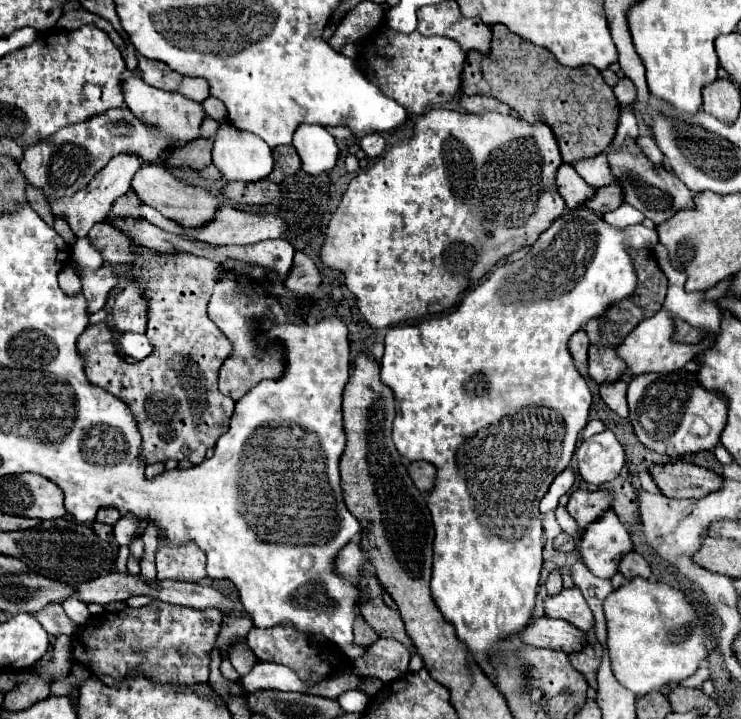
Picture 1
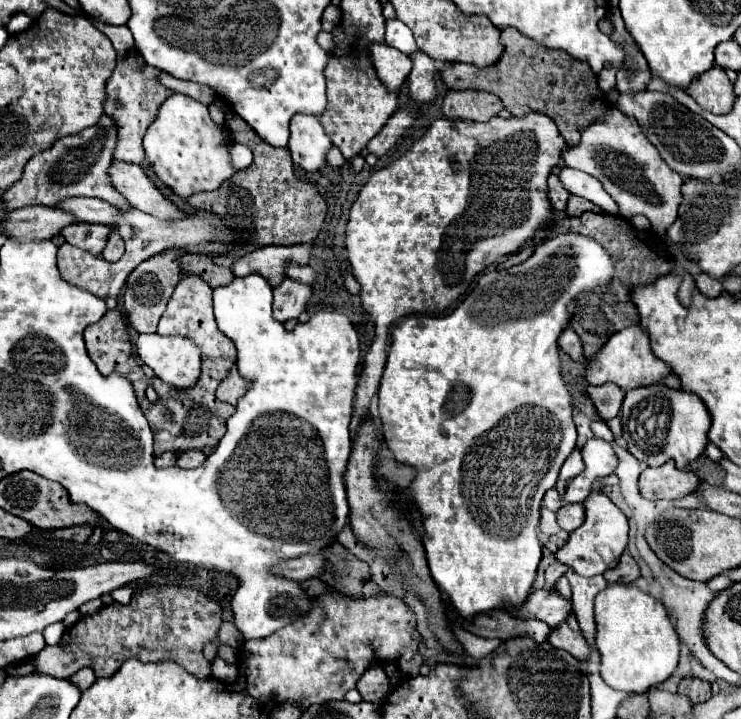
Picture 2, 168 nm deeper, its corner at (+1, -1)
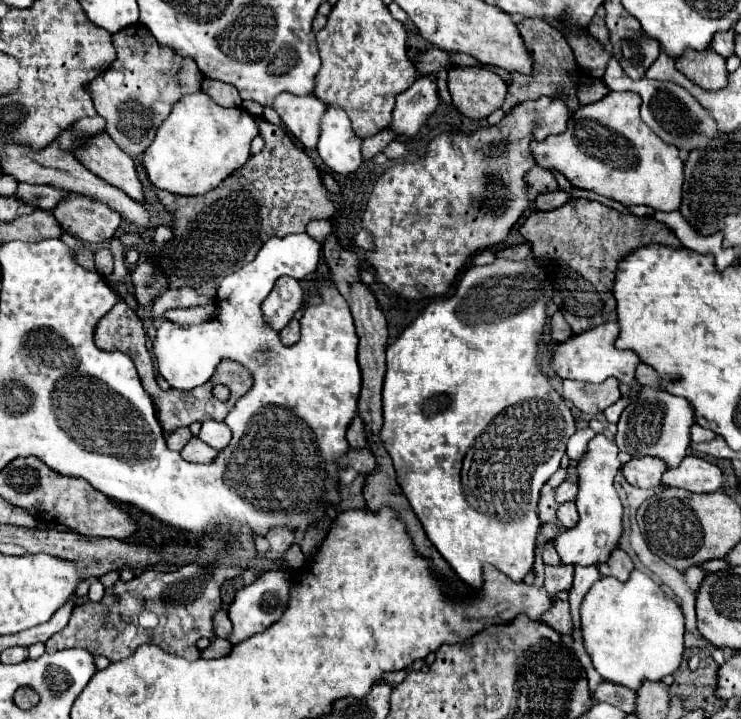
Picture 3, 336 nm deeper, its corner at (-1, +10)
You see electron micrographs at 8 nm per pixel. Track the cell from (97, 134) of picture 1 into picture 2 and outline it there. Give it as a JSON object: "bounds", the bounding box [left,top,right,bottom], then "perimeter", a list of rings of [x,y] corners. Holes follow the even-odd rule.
{"bounds":[1,115,131,211],"perimeter":[[[103,115],[93,127],[87,127],[81,133],[59,139],[53,147],[41,151],[31,159],[31,163],[25,165],[23,177],[1,195],[3,207],[7,207],[7,211],[31,205],[55,207],[55,203],[67,197],[97,197],[109,201],[111,205],[131,207],[119,193],[113,191],[113,185],[109,183],[107,175],[107,167],[111,165],[113,159],[115,141],[117,141],[115,121],[107,115]]]}

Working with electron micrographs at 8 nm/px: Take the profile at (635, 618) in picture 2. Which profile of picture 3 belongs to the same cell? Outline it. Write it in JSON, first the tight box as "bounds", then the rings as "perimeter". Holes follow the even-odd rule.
{"bounds":[581,570,683,690],"perimeter":[[[633,570],[627,582],[601,578],[581,604],[581,630],[595,670],[607,680],[639,690],[643,680],[661,680],[673,674],[683,660],[683,612],[659,584]]]}

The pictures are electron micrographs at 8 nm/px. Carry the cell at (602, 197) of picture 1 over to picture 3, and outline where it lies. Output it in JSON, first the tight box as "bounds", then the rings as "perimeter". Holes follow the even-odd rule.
{"bounds":[535,190,571,210],"perimeter":[[[555,190],[555,192],[549,192],[549,194],[537,196],[535,206],[537,206],[537,210],[553,210],[553,208],[559,208],[565,202],[569,202],[569,198],[571,196],[565,190]]]}

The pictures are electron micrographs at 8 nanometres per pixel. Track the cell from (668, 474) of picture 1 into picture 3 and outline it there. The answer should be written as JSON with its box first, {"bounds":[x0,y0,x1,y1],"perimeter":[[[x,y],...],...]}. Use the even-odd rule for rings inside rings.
{"bounds":[623,456,667,488],"perimeter":[[[645,456],[645,458],[631,458],[623,464],[623,476],[629,484],[637,488],[661,488],[661,476],[667,470],[667,464],[659,458]]]}

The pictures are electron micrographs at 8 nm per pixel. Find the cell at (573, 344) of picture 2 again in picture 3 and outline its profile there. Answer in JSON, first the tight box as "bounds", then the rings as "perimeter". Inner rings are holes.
{"bounds":[551,312,573,342],"perimeter":[[[555,312],[555,314],[551,316],[551,336],[553,336],[553,340],[557,340],[557,342],[565,342],[565,340],[569,340],[569,338],[573,336],[573,332],[571,332],[571,328],[569,328],[569,324],[567,324],[567,320],[563,318],[561,312]]]}

